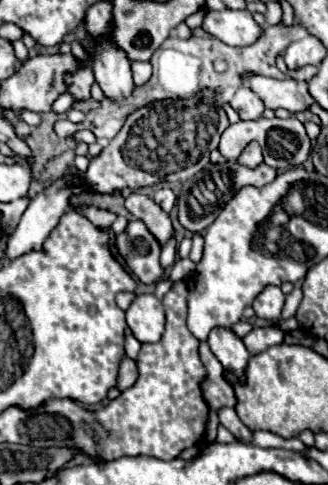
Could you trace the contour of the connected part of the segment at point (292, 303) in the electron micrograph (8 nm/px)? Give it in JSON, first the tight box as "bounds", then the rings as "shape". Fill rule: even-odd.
{"bounds":[281,287,302,319],"shape":[[[294,287],[293,291],[286,296],[281,318],[287,319],[294,316],[302,298],[302,289],[300,287]]]}

